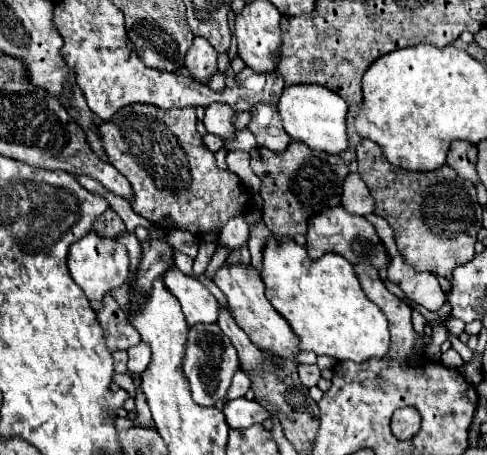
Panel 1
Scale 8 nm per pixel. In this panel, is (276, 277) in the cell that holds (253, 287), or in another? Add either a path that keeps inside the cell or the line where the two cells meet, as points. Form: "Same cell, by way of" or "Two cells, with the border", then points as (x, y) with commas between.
Two cells, with the border (261, 272), (266, 297), (272, 304), (272, 307), (286, 319), (288, 325), (292, 328), (299, 352)

